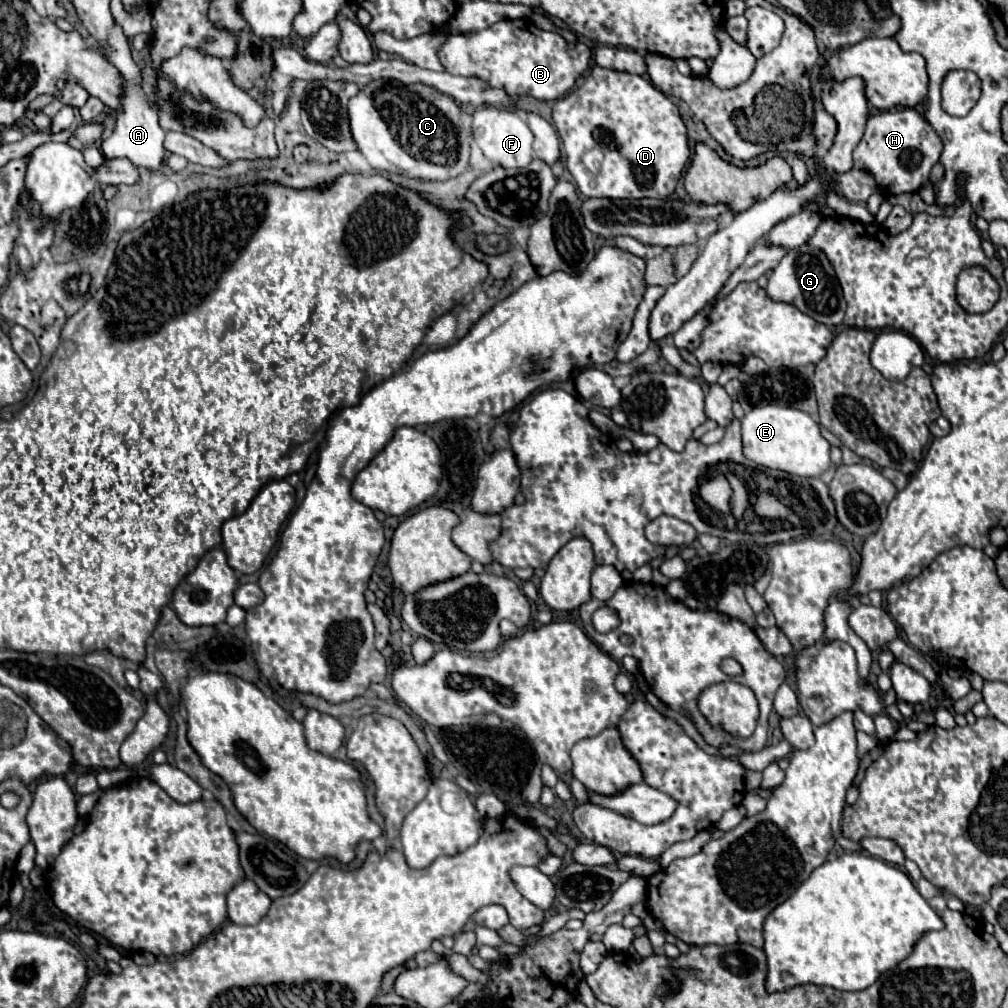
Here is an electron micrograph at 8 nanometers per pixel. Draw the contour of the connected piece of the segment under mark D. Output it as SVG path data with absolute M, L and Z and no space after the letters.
M594 65L580 87L554 103L552 119L564 143L568 171L576 179L576 185L584 197L664 199L674 193L680 173L690 155L686 125L682 123L676 105L644 75L632 75Z

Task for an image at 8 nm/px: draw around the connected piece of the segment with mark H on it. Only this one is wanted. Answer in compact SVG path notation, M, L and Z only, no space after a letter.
M900 107L868 117L864 137L854 149L854 167L868 171L876 179L882 195L902 195L918 191L928 183L930 169L938 163L940 153L942 139L930 123L916 109Z

